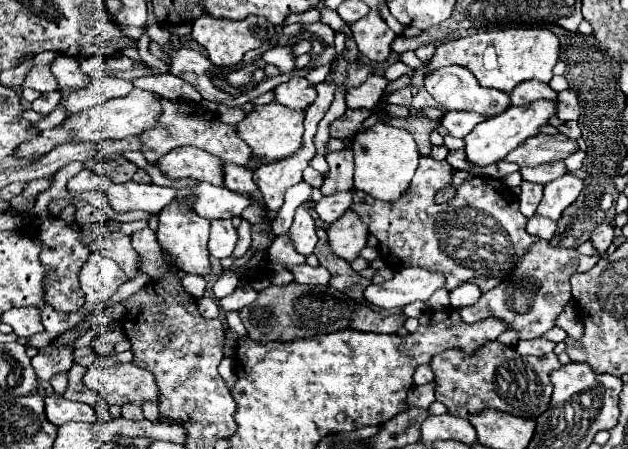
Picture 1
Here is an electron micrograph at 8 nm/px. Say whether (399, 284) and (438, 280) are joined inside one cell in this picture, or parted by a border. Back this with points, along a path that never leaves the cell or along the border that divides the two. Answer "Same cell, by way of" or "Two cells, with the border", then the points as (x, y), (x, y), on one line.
Same cell, by way of (419, 285)

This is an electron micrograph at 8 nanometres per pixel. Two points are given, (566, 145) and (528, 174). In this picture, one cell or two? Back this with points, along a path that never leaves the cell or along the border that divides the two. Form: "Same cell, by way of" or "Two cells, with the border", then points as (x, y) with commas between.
Two cells, with the border (521, 167), (535, 167), (540, 166), (541, 164), (558, 162), (559, 160), (565, 161)

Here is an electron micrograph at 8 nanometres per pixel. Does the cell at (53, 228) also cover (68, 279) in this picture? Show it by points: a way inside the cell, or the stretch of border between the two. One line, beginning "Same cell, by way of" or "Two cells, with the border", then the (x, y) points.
Same cell, by way of (48, 240), (60, 249), (67, 259), (62, 271)

